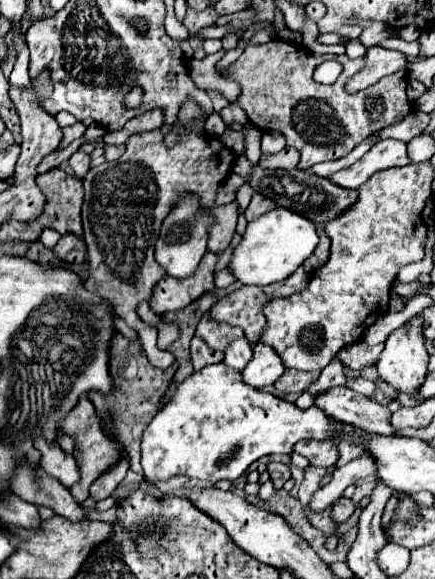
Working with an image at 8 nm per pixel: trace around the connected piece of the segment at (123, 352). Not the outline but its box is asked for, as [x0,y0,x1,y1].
[87,332,177,474]

